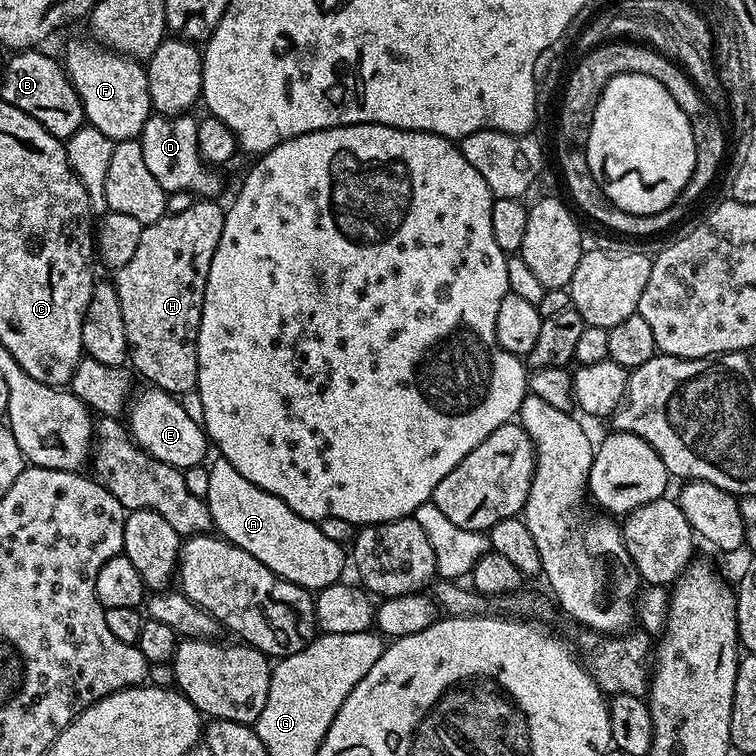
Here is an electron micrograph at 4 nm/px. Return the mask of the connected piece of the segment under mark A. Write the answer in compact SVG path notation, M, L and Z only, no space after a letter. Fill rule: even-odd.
M221 456L209 465L208 492L205 496L212 525L223 538L246 550L284 580L311 592L339 583L348 556L345 547L333 542L315 521L302 518L280 498L254 486Z

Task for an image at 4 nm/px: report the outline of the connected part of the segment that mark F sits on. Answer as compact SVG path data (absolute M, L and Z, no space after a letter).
M88 40L70 41L62 57L63 68L76 87L77 96L84 107L84 119L114 142L135 140L154 112L147 67L131 56L123 56Z

